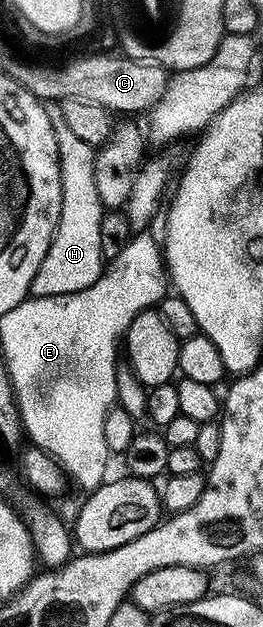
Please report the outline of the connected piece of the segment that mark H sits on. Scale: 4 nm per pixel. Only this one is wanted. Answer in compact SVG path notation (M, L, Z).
M45 102L47 120L51 120L51 128L55 132L57 141L57 155L61 165L61 211L57 221L57 230L53 234L51 244L47 248L47 256L43 256L43 264L35 272L35 276L29 285L29 294L35 298L46 298L47 296L63 296L71 292L83 292L83 288L91 288L103 273L103 259L100 252L100 222L107 211L99 200L99 188L95 188L95 163L97 155L94 147L89 146L67 124L63 117L63 108L59 102Z

